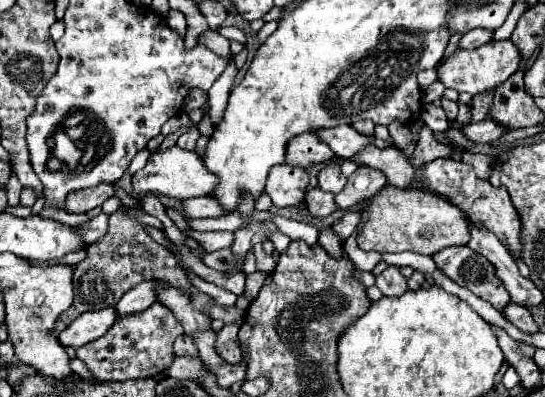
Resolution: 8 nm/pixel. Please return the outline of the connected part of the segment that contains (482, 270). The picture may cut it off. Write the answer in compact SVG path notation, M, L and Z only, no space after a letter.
M446 247L434 253L432 259L438 271L442 271L454 283L470 289L480 299L492 303L498 311L510 303L508 291L496 277L494 265L476 251L468 247Z

